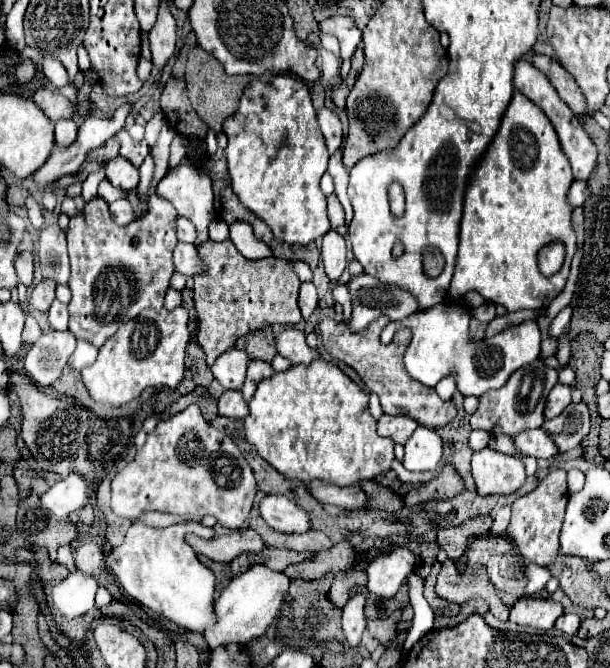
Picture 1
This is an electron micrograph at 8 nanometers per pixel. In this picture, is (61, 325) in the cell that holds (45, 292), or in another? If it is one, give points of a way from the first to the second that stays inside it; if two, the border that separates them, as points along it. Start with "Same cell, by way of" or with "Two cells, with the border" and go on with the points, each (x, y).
Two cells, with the border (48, 312), (48, 310), (51, 308), (51, 305), (56, 300)

